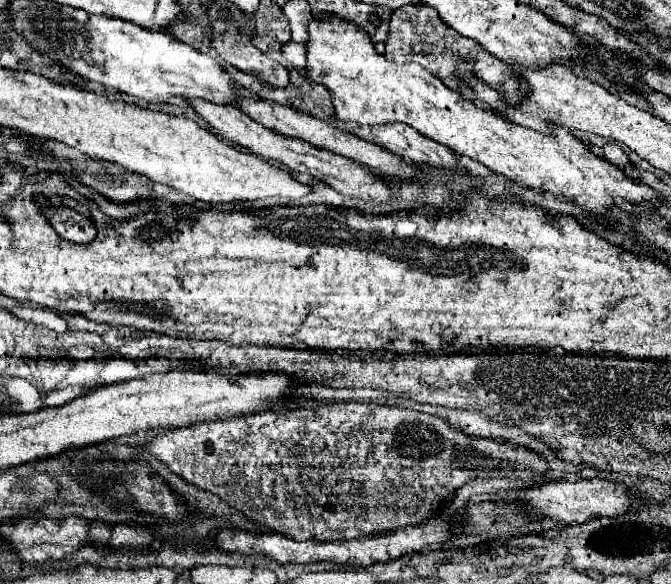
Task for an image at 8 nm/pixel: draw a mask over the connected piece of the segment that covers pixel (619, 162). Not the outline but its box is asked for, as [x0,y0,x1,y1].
[603,144,629,168]

